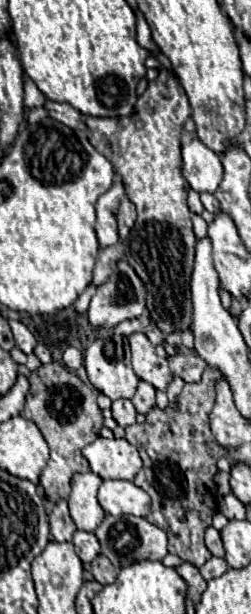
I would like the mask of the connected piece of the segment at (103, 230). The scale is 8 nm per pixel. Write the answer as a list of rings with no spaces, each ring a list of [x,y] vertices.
[[[116,181],[96,203],[96,235],[100,247],[110,247],[118,243],[118,225],[116,225],[116,213],[120,207],[120,201],[124,197],[124,185]]]

